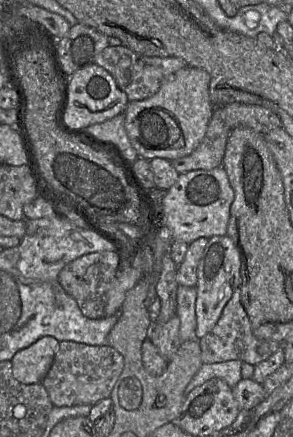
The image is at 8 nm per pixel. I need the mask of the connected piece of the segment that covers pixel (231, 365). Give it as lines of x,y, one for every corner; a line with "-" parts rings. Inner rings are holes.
230,360
219,363
203,364
187,385
184,391
185,397
194,388
202,385
212,378
220,378
224,380
231,388
233,388
242,379
242,363
243,362
240,360

